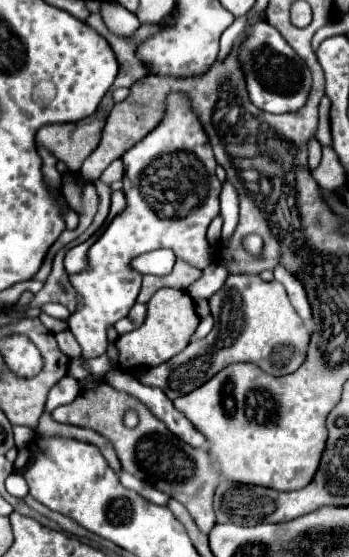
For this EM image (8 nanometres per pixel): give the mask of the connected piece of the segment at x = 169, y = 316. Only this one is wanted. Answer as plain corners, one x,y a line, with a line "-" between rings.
162,288
150,298
150,302
146,305
146,322
136,330
118,336
116,346
120,350
120,358
118,358
120,368
158,366
158,364
166,362
168,358
172,358
174,354
182,352
188,346
188,342
192,338
190,334
194,334
194,330
200,322
198,314
194,310
192,298
184,290

